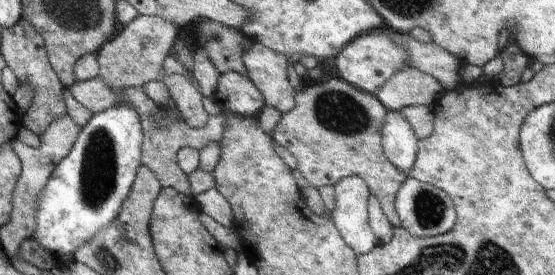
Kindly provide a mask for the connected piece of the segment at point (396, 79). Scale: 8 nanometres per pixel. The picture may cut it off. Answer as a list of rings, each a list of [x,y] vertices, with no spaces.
[[[406,65],[395,71],[374,95],[387,110],[401,110],[406,106],[433,105],[443,88],[431,75]]]

